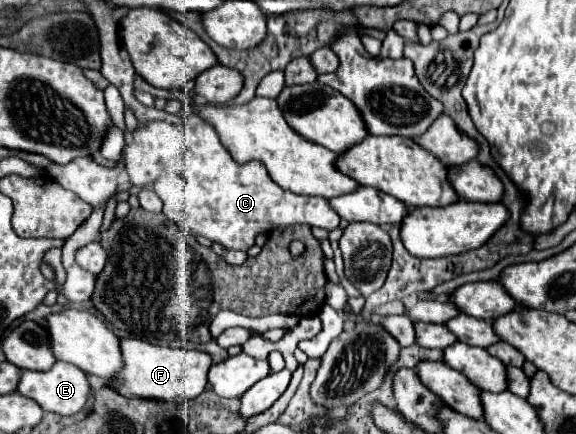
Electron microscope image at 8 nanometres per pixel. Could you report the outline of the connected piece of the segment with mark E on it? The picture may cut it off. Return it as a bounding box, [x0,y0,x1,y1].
[17,361,91,415]

